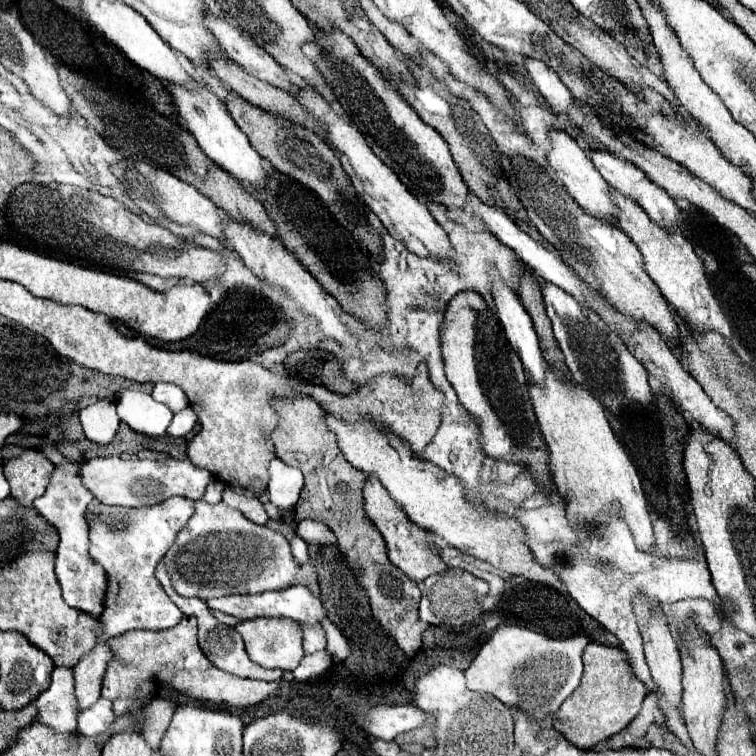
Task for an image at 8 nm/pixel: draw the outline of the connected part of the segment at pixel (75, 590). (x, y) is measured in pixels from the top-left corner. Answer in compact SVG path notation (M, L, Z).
M72 468L72 472L56 470L56 484L50 482L44 496L34 500L36 510L52 524L56 524L56 530L62 534L58 550L56 550L56 576L62 586L64 600L68 606L86 612L90 616L98 616L104 604L104 592L106 592L106 576L100 566L96 566L88 556L88 524L86 524L86 506L94 500L94 496L80 486L78 468Z

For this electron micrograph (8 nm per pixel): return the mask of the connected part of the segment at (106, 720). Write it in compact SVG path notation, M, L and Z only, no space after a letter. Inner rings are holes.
M100 698L94 706L86 708L78 716L78 730L84 736L98 736L108 730L108 724L114 720L112 702L106 698Z

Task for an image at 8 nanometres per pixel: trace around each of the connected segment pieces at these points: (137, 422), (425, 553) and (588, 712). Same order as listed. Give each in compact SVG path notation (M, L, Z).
M124 390L116 404L116 410L120 420L128 424L134 432L154 438L166 436L166 428L172 420L170 408L154 402L150 394L138 390Z
M368 478L366 486L364 486L364 508L368 518L374 522L374 526L380 530L380 534L386 540L386 548L388 548L388 558L390 562L400 568L412 582L420 584L424 582L428 576L432 574L440 574L446 570L444 562L440 560L440 556L432 550L432 540L434 536L430 532L424 532L422 528L416 528L416 524L412 524L404 512L392 502L392 498L388 496L388 492L382 488L382 484L376 478Z
M590 642L582 654L584 674L582 684L576 692L560 706L556 714L556 730L580 750L590 750L608 736L624 730L634 716L640 712L642 700L646 698L646 686L632 676L628 656L622 648L608 648Z

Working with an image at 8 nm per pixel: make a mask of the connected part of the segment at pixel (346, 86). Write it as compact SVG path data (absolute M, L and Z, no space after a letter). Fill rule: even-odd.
M316 30L316 44L306 44L304 52L316 62L338 102L352 118L352 124L366 136L366 142L374 154L394 170L394 174L412 194L446 208L466 208L470 190L464 184L456 162L452 160L448 144L434 128L420 120L414 108L390 82L360 56L350 38L340 32Z

